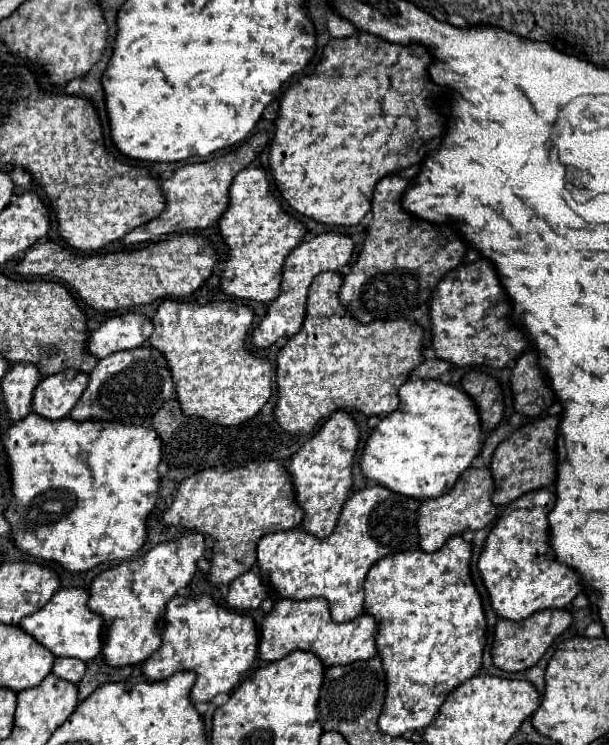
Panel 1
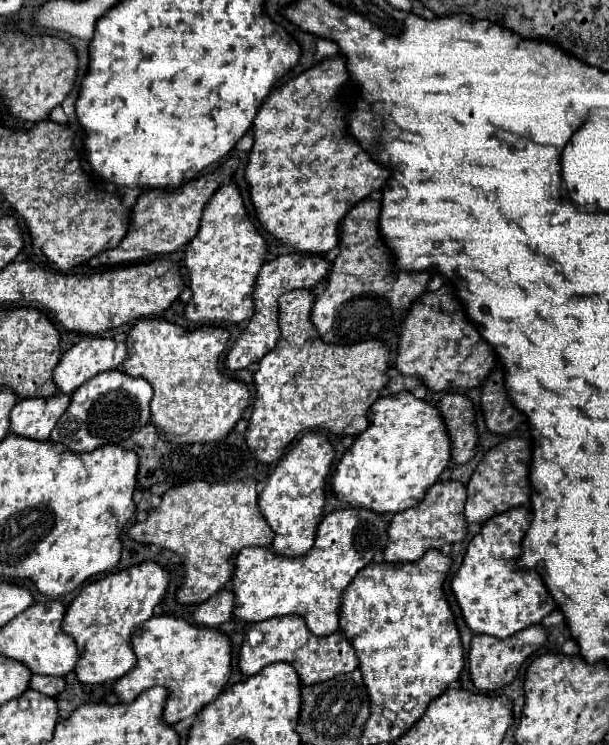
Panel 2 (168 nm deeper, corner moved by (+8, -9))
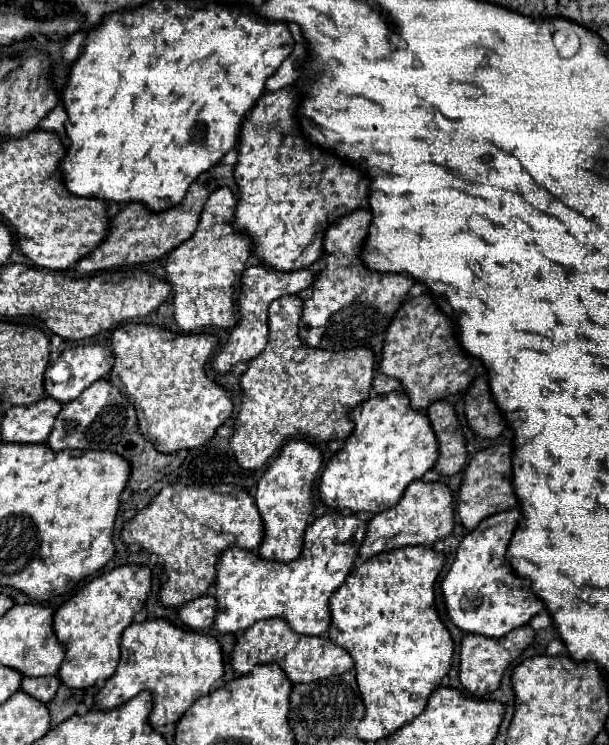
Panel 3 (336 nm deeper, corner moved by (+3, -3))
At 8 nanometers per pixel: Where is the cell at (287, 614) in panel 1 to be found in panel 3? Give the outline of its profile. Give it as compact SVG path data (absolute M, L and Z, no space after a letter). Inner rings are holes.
M278 618L260 620L254 626L250 626L248 630L244 630L238 636L236 646L230 654L230 664L232 664L234 672L238 672L238 674L248 674L256 664L270 664L270 662L276 662L292 684L314 682L314 680L324 680L330 676L338 676L338 674L348 672L354 666L348 652L344 652L340 646L332 644L326 636L296 634L288 628L288 624L284 620L278 620Z

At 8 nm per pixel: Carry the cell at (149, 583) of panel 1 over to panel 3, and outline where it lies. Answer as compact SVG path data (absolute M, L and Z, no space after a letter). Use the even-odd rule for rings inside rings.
M136 564L120 566L92 578L78 594L74 594L54 612L54 634L58 642L66 648L64 662L60 664L58 670L58 680L62 684L66 684L68 688L90 688L96 682L108 680L114 674L120 662L120 636L124 628L132 624L132 616L142 610L148 592L150 592L150 570L146 566L136 566Z

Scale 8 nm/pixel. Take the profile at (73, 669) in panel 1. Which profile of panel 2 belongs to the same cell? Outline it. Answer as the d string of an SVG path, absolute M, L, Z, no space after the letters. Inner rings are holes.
M35 674L29 682L29 688L43 692L47 696L57 696L63 692L65 688L65 678L61 676L43 676L43 674Z

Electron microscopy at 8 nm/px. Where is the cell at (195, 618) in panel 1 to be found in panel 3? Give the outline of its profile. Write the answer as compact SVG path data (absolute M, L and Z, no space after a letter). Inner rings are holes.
M164 618L146 620L146 622L140 622L140 624L130 624L120 636L120 650L122 650L122 656L120 656L118 668L116 668L114 676L106 680L104 688L94 696L94 702L100 710L110 710L110 708L116 708L116 706L128 702L136 694L148 690L148 692L152 692L152 712L148 716L148 724L152 728L158 728L158 726L164 726L164 724L170 724L170 722L178 722L178 718L200 696L206 696L212 690L212 686L224 674L222 650L220 650L214 636L204 636L204 634L194 634L194 632L188 632L188 630L180 630Z

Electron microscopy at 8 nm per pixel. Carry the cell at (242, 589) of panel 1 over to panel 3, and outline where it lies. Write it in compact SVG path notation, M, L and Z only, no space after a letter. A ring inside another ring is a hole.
M200 596L188 604L184 604L178 610L178 618L182 620L184 626L192 630L202 630L212 626L212 616L216 614L216 602L214 596Z

